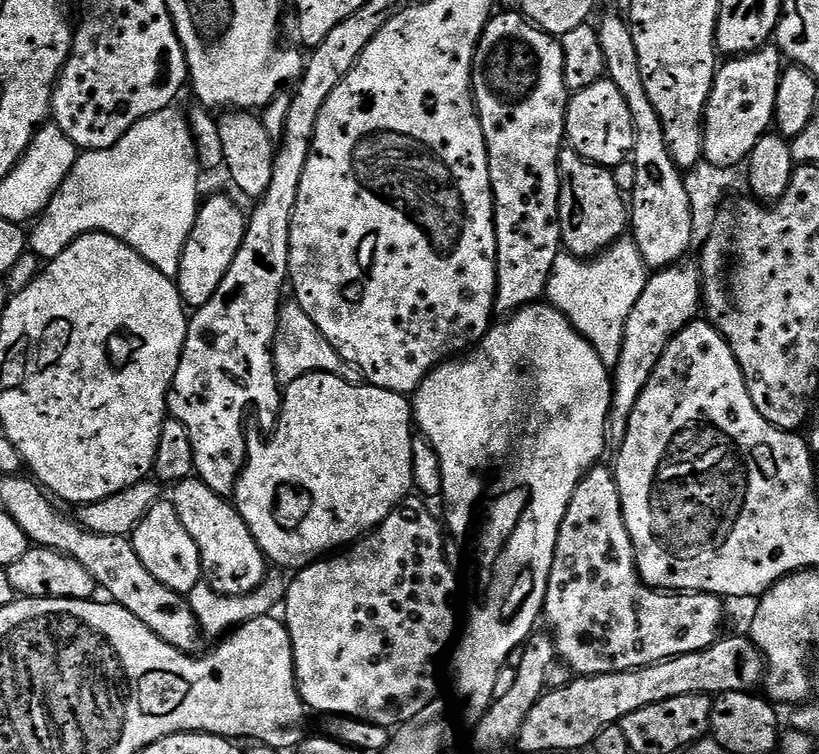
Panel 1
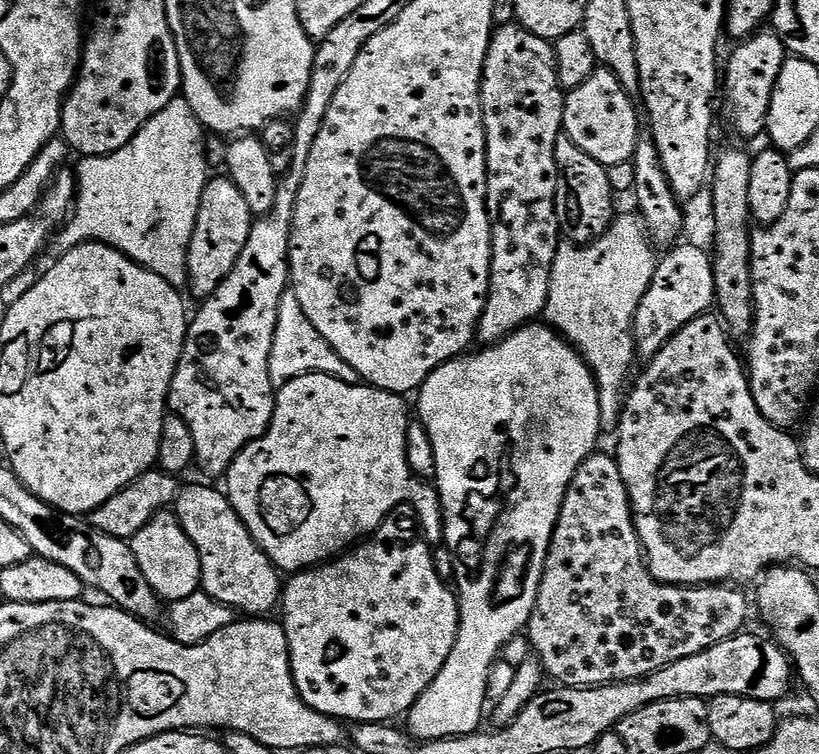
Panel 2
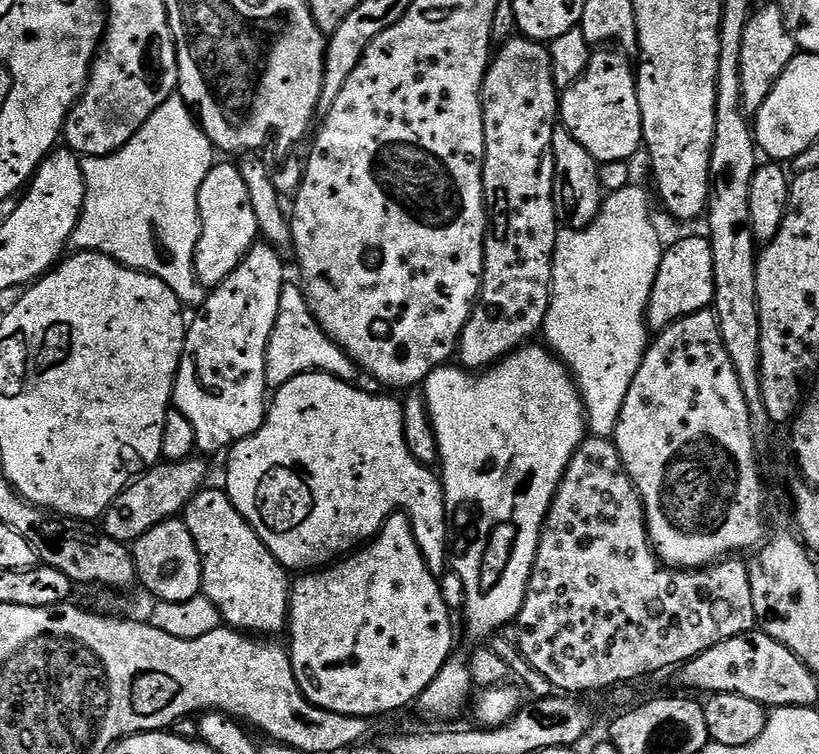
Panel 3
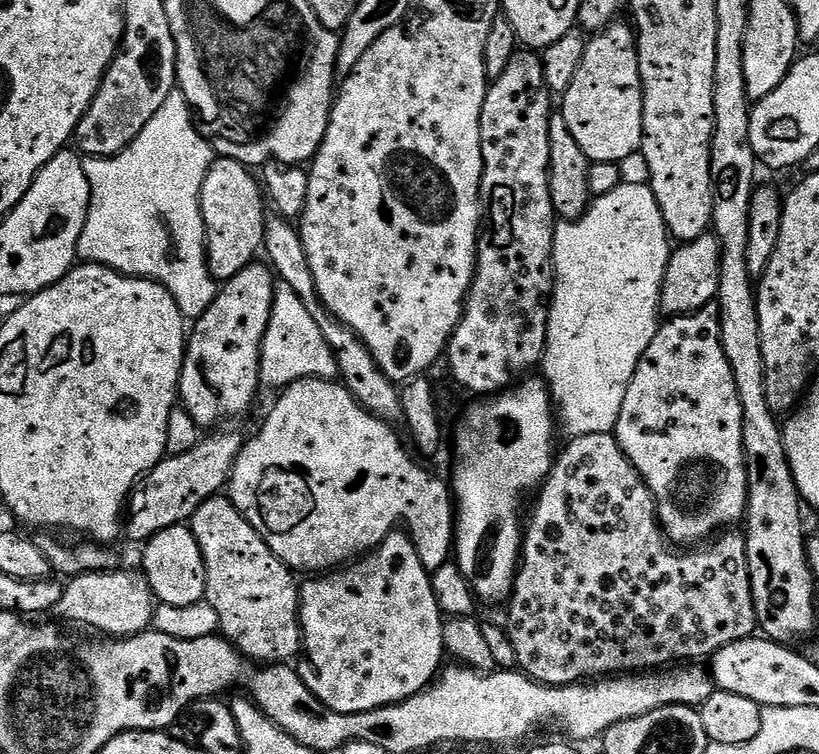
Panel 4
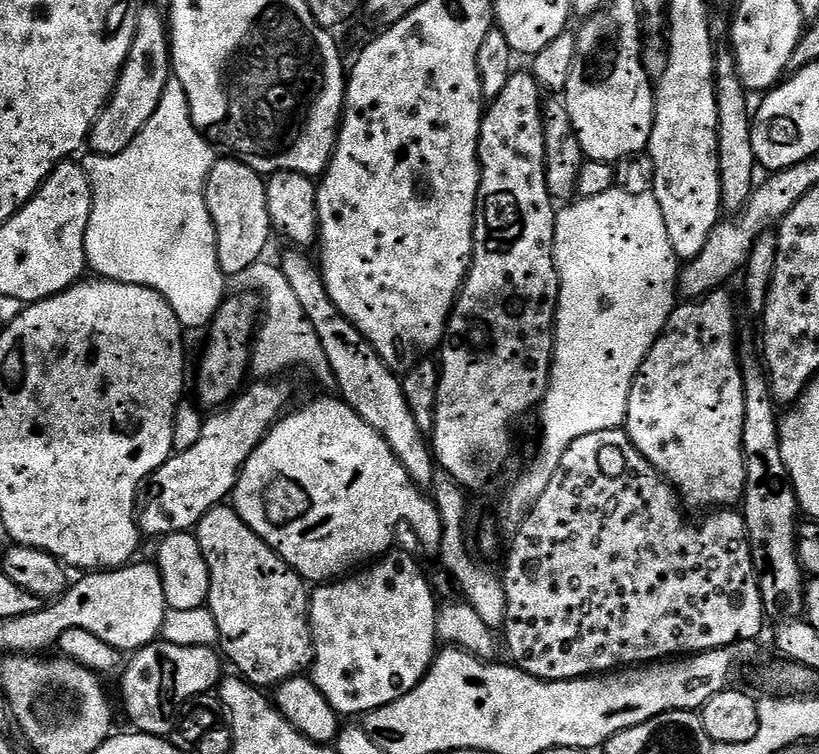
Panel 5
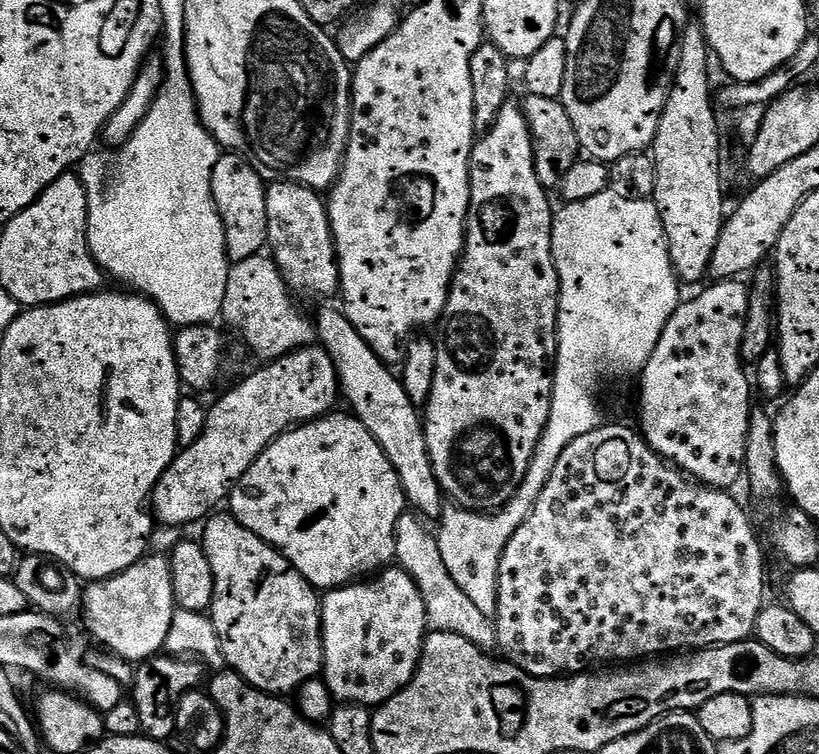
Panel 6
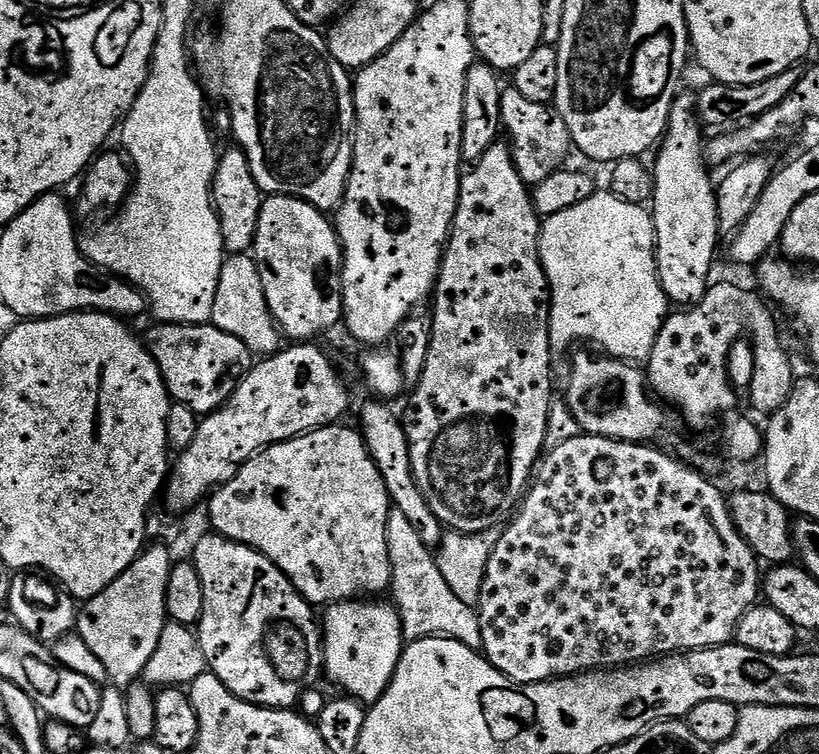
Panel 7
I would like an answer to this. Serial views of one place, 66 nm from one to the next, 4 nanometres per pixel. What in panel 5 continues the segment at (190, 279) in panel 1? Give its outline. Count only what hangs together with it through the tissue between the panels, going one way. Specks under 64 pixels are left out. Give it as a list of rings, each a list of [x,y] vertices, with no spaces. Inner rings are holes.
[[[220,158],[208,172],[204,197],[216,231],[218,266],[225,277],[241,274],[242,270],[260,262],[268,248],[268,235],[274,232],[267,206],[265,177],[239,158]]]

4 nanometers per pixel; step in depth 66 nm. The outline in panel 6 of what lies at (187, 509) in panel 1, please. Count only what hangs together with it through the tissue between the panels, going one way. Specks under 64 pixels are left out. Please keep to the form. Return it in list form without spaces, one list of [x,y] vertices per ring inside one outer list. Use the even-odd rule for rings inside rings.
[[[231,514],[207,517],[202,547],[214,574],[210,615],[220,639],[223,663],[259,692],[295,693],[308,680],[317,679],[324,667],[324,633],[320,630],[321,597],[309,580],[282,553],[258,534],[246,530]]]

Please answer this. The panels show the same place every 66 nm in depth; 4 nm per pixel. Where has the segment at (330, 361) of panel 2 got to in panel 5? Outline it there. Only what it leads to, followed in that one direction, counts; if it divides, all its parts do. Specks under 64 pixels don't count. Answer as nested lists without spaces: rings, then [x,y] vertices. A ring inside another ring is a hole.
[[[261,260],[258,263],[255,263],[254,266],[247,267],[246,270],[242,270],[241,274],[236,274],[229,279],[229,287],[236,292],[241,292],[249,290],[252,292],[260,293],[262,292],[264,296],[262,297],[262,319],[259,323],[257,332],[255,333],[253,339],[253,347],[250,352],[250,366],[253,372],[253,375],[260,380],[268,380],[277,376],[286,371],[288,368],[298,368],[304,366],[314,372],[315,378],[326,387],[331,388],[328,390],[335,389],[337,387],[335,376],[330,368],[330,362],[324,354],[322,349],[322,344],[314,330],[314,326],[309,323],[308,316],[298,301],[295,291],[293,291],[288,279],[281,272],[279,265],[275,263],[268,264],[266,260]]]

